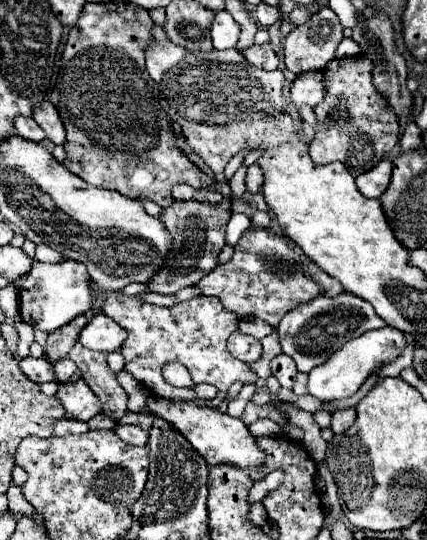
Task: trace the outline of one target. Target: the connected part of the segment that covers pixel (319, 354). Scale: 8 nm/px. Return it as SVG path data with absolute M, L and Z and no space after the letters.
M341 293L335 299L319 295L311 303L299 305L297 309L289 311L283 321L279 321L275 331L279 333L281 351L295 361L299 371L309 373L313 367L327 361L327 357L331 357L331 353L341 349L341 345L345 345L347 341L363 335L365 331L381 329L385 325L387 323L375 313L371 303L351 293Z

